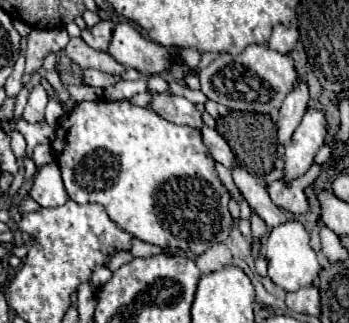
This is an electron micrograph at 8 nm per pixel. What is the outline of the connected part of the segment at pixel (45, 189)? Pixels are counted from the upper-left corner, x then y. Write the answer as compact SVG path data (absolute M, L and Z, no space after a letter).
M48 163L36 171L30 197L42 207L60 207L68 201L68 193L60 177L60 167L56 163Z

